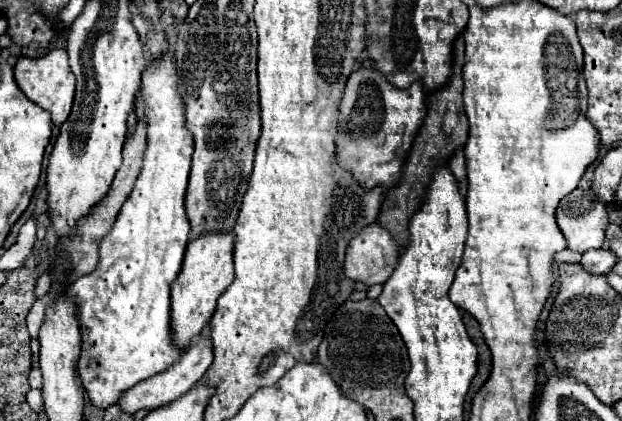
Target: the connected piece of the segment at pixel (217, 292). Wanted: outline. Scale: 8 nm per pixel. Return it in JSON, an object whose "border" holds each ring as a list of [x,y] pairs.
{"border":[[[210,231],[202,233],[200,237],[192,239],[184,253],[184,267],[178,275],[178,281],[174,281],[172,289],[172,317],[174,317],[174,335],[178,341],[190,343],[194,335],[198,335],[204,325],[210,321],[216,299],[226,291],[226,287],[234,279],[234,263],[232,263],[232,251],[234,251],[234,231]]]}

